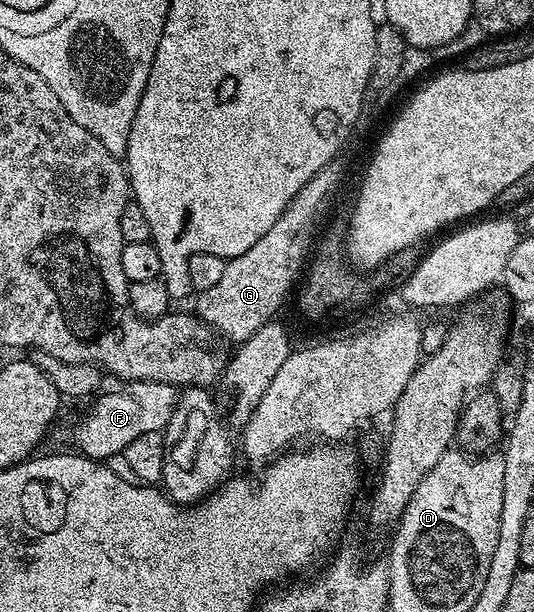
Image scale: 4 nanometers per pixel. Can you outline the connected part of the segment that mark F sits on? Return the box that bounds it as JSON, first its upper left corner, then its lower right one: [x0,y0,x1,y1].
[75,381,178,462]

